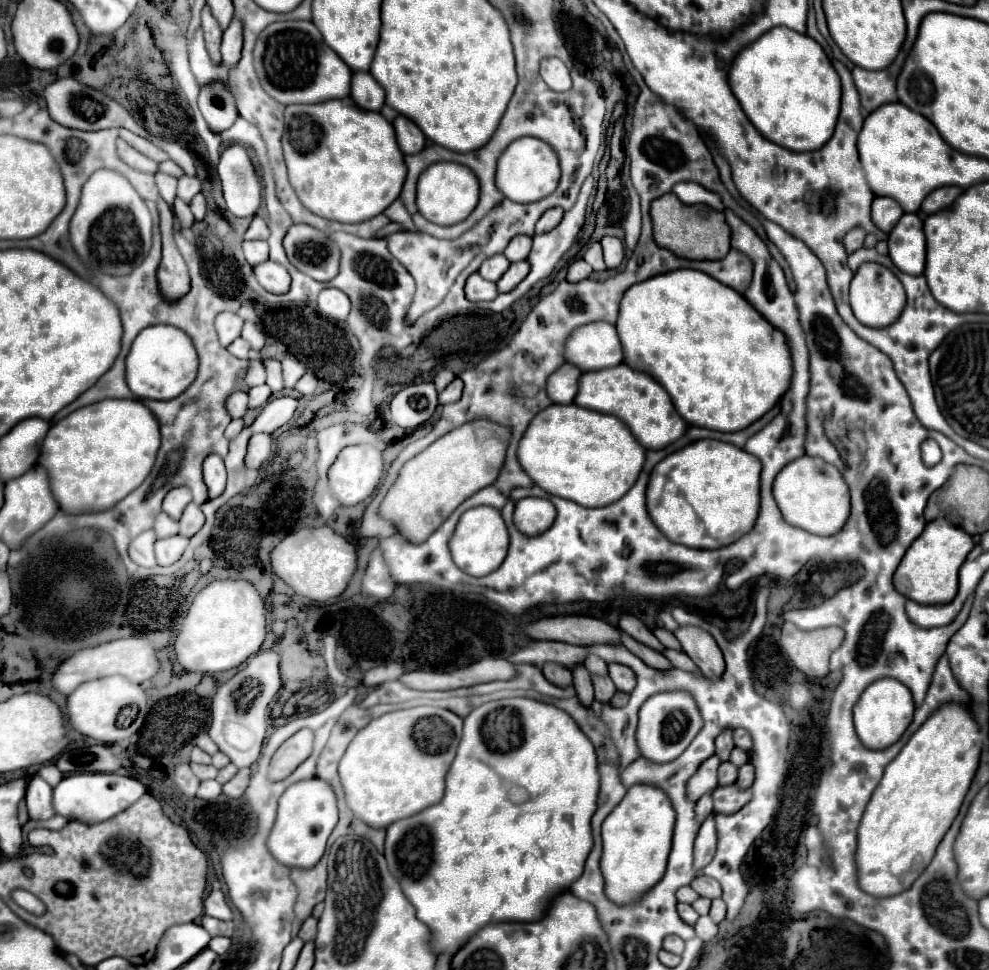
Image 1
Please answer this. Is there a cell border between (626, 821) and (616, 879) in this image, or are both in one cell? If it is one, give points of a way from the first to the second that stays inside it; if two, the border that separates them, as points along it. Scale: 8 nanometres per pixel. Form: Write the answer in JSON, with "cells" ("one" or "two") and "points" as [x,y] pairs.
{"cells":"one","points":[[629,832],[609,871]]}

